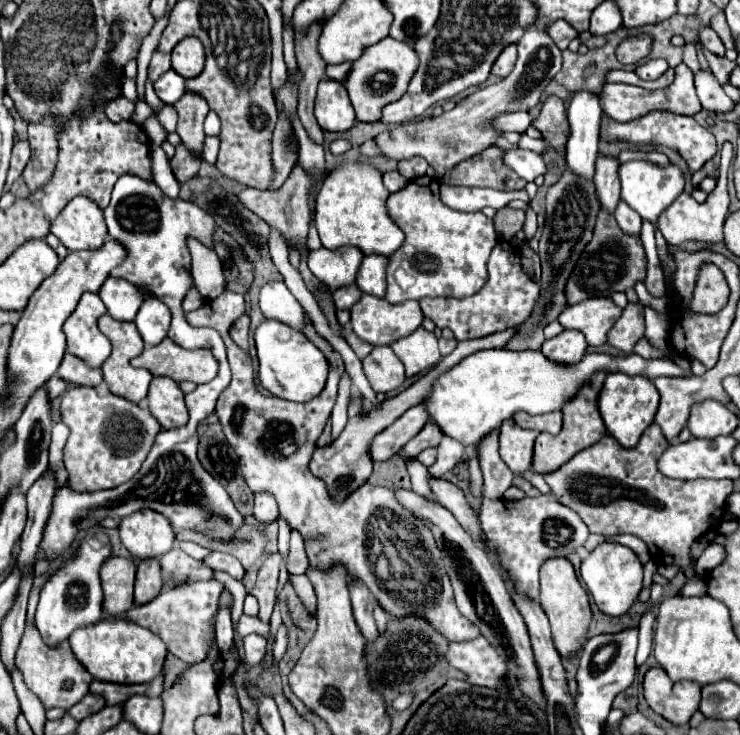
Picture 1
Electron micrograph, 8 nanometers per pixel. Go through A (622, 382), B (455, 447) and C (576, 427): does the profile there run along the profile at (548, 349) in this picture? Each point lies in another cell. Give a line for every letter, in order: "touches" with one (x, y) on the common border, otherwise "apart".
A: apart
B: apart
C: apart

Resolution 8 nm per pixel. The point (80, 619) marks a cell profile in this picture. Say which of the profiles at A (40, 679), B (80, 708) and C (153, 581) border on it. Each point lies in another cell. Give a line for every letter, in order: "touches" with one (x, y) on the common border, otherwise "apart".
A: touches (44, 641)
B: apart
C: apart

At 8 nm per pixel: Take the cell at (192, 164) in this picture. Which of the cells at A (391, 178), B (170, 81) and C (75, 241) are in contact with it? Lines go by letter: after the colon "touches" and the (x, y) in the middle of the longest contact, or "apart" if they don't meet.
A: apart
B: apart
C: apart

